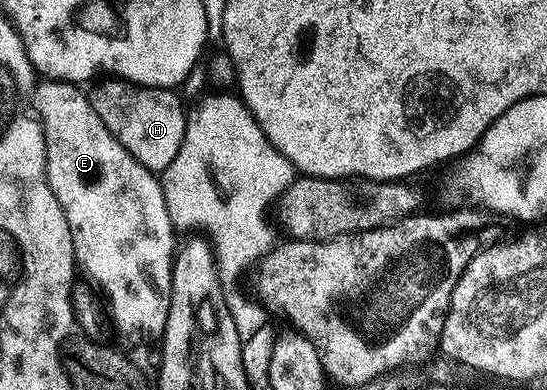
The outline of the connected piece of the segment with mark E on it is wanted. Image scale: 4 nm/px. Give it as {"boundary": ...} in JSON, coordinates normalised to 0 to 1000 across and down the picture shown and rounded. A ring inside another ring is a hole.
{"boundary":[[[80,203],[77,210],[66,213],[60,285],[71,300],[71,315],[79,321],[79,351],[86,377],[86,464],[104,518],[112,518],[112,528],[119,538],[119,559],[126,569],[126,590],[133,610],[133,641],[143,695],[150,705],[154,697],[196,756],[196,779],[203,787],[203,821],[210,828],[212,846],[229,869],[241,872],[247,882],[258,879],[260,872],[289,874],[298,859],[309,815],[313,679],[324,644],[324,613],[320,615],[324,587],[313,572],[309,538],[302,528],[302,497],[293,454],[285,444],[274,441],[265,426],[258,426],[258,415],[250,415],[250,405],[243,405],[243,395],[236,395],[236,385],[229,385],[229,374],[221,374],[221,364],[214,364],[214,354],[207,354],[207,344],[199,344],[199,323],[192,323],[192,313],[185,313],[185,303],[177,303],[177,282],[170,282],[161,238],[150,236],[152,231],[146,218],[124,215],[119,205]]]}

